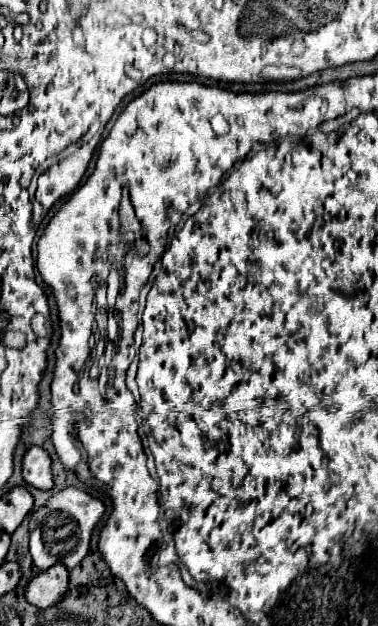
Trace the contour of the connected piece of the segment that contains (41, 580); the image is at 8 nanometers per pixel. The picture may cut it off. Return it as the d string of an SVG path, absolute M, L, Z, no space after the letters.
M56 563L48 567L46 571L38 571L28 585L26 585L26 599L28 603L46 609L54 603L58 603L68 589L68 569L64 569L62 563Z

